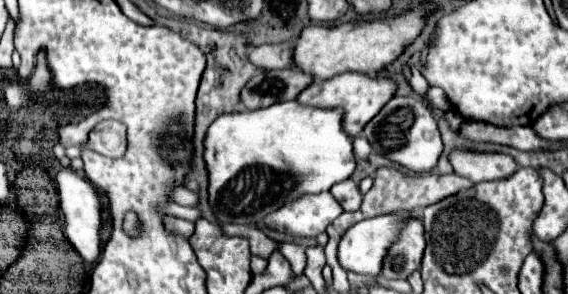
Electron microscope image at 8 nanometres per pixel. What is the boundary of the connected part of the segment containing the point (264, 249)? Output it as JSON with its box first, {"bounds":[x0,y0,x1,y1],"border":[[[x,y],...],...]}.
{"bounds":[221,225,275,259],"border":[[[221,225],[223,233],[229,237],[245,237],[251,247],[251,255],[267,259],[275,251],[275,241],[269,239],[265,233],[261,233],[255,227],[239,227],[239,225]]]}

